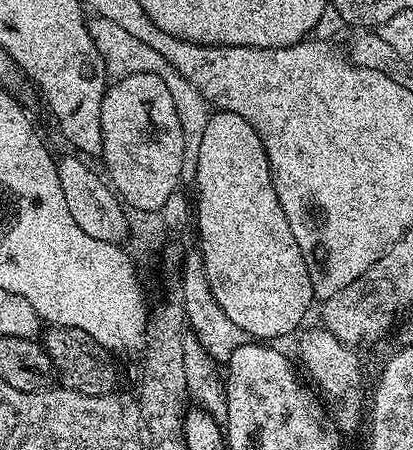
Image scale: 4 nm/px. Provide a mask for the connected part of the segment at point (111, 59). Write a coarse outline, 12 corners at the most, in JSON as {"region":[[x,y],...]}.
{"region":[[112,20],[88,21],[107,79],[160,76],[184,132],[182,182],[193,183],[212,113],[160,52]]}

